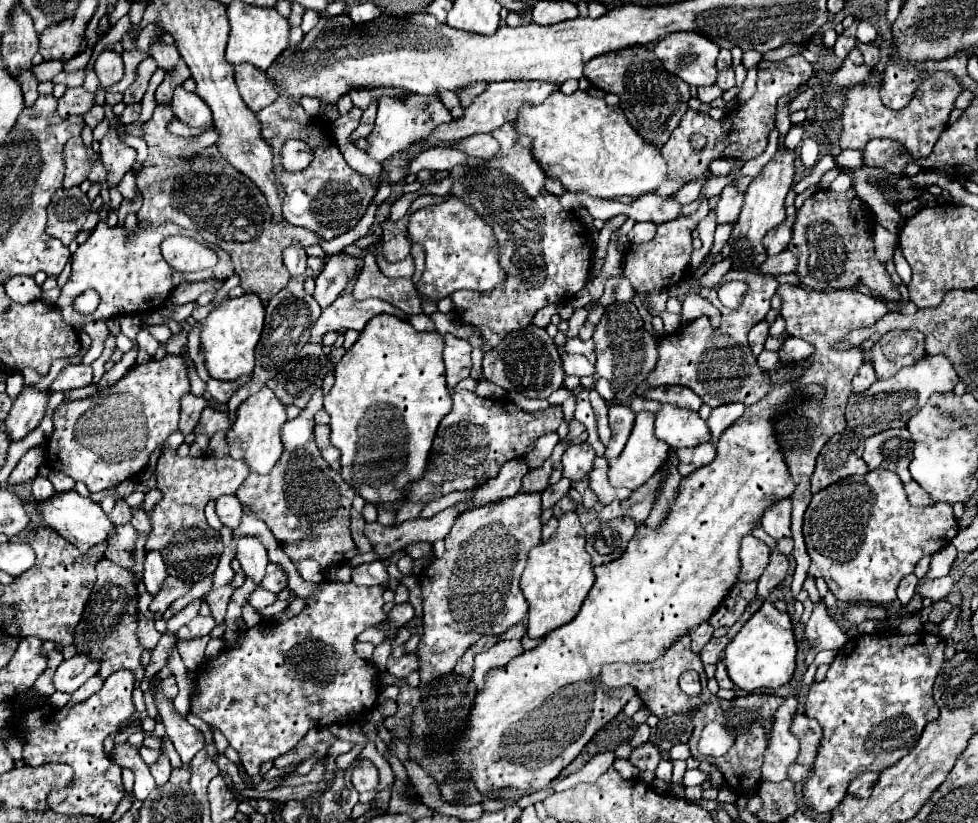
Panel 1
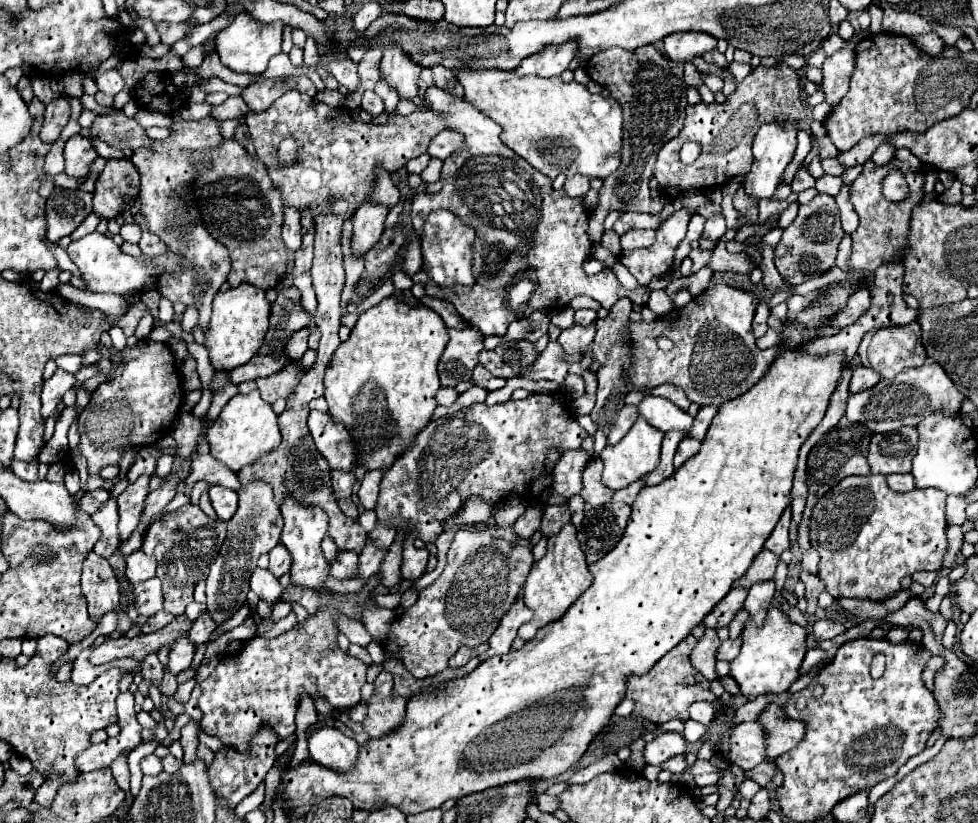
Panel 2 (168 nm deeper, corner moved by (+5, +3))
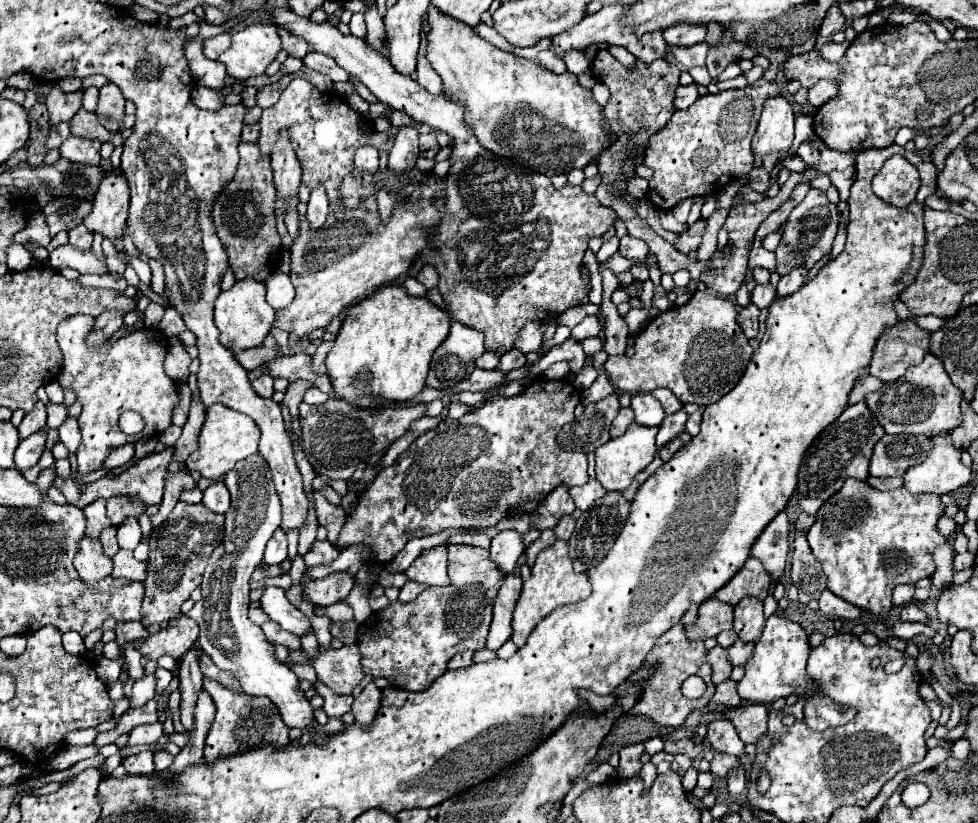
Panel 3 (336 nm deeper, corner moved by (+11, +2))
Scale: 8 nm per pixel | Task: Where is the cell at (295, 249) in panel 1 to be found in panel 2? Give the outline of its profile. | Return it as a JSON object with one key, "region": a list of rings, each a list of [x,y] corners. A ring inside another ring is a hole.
{"region":[[[285,208],[283,242],[289,252],[297,252],[301,248],[301,226],[299,226],[299,212],[297,210]]]}

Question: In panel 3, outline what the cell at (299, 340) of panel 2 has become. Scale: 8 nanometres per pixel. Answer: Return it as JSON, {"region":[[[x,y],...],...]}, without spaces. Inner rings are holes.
{"region":[[[255,347],[255,349],[247,349],[247,351],[239,351],[239,353],[235,353],[235,359],[237,359],[247,371],[251,371],[251,369],[255,369],[255,367],[267,363],[269,359],[273,359],[273,357],[277,355],[277,351],[281,351],[281,349],[279,349],[279,347],[277,347],[277,349]]]}

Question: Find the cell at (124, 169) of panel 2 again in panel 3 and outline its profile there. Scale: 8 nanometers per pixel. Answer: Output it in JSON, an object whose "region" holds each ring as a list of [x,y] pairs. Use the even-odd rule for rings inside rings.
{"region":[[[109,173],[105,183],[101,183],[93,211],[83,219],[83,225],[91,233],[101,233],[103,237],[115,241],[123,237],[127,225],[127,209],[129,209],[129,187],[125,177]]]}

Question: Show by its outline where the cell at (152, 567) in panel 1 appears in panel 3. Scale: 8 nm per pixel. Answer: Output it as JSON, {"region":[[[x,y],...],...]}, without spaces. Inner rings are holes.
{"region":[[[119,549],[115,553],[111,577],[125,577],[125,579],[131,579],[131,581],[145,581],[145,575],[147,575],[147,567],[145,567],[145,563],[141,563],[133,557],[133,551]]]}

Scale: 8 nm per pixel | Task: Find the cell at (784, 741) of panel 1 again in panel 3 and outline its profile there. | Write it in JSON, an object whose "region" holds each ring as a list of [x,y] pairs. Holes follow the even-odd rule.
{"region":[[[713,719],[707,723],[707,737],[705,737],[713,749],[719,753],[729,753],[729,755],[741,755],[745,743],[741,743],[733,723],[727,719]]]}

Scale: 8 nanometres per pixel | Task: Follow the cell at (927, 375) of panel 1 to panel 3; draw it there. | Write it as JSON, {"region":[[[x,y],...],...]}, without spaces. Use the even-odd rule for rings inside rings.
{"region":[[[927,353],[921,365],[913,365],[907,369],[907,373],[893,381],[891,385],[883,385],[879,391],[873,391],[867,395],[869,409],[877,419],[881,419],[881,425],[889,435],[899,433],[911,433],[911,435],[937,435],[937,433],[949,433],[955,427],[961,425],[961,389],[955,387],[943,367],[943,361],[935,357],[933,353]]]}

